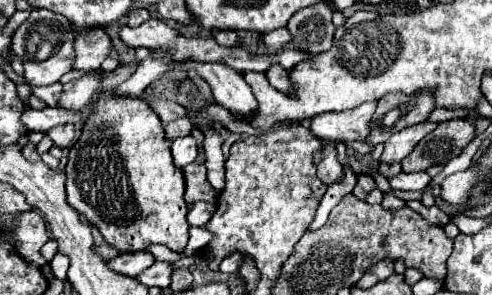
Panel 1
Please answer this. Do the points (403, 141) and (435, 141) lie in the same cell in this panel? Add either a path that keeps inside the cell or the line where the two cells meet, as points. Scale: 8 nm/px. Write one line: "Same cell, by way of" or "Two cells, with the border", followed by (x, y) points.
Two cells, with the border (401, 162), (414, 150), (416, 144), (435, 128), (435, 124)

